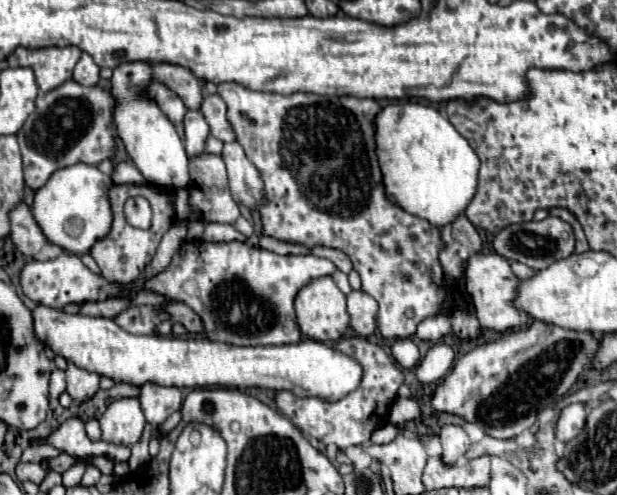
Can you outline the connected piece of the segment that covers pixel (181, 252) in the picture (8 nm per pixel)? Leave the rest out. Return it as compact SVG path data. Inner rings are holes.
M186 241L174 253L170 265L144 281L142 289L162 295L164 299L186 303L196 315L202 317L204 333L210 341L222 341L230 345L286 345L300 343L302 331L294 315L294 297L310 281L332 275L336 265L328 259L314 255L276 255L262 247L250 247L240 241L232 243L208 243L208 241Z

